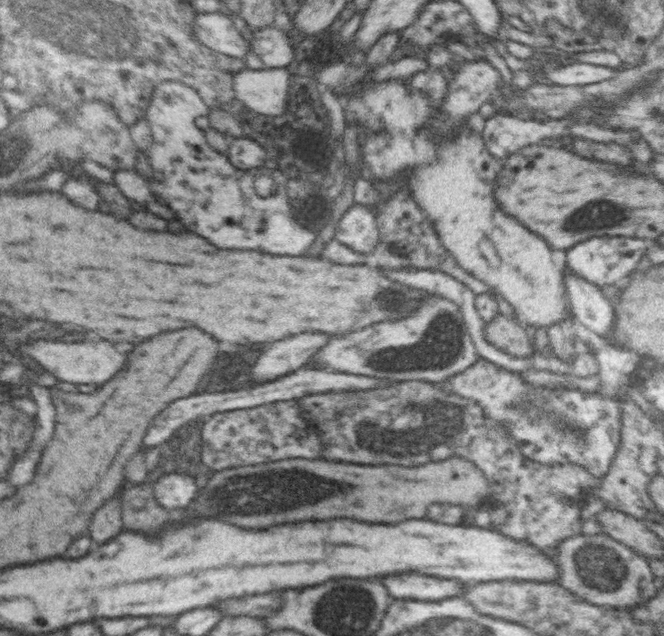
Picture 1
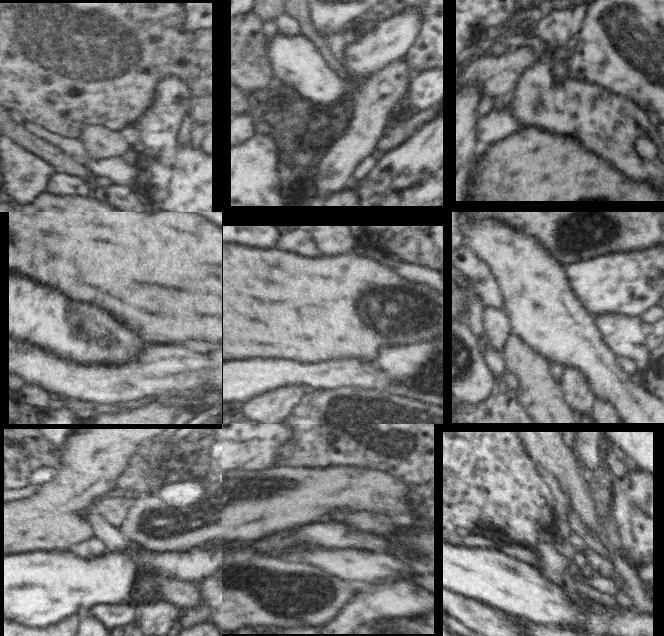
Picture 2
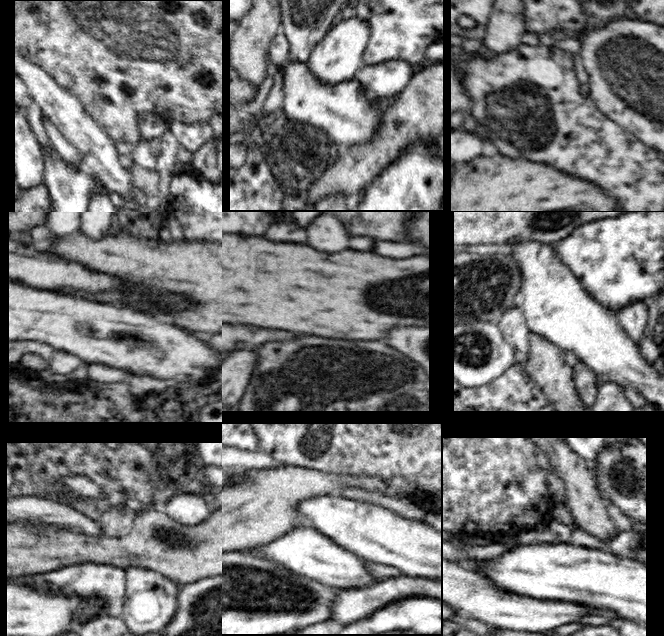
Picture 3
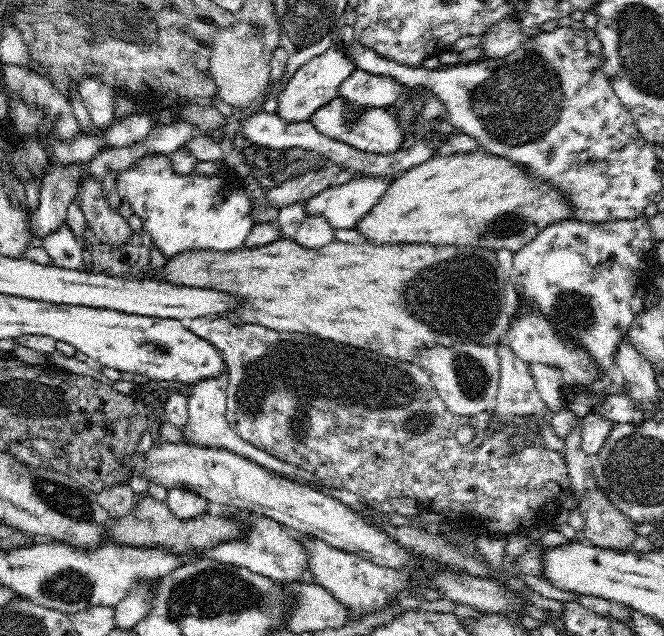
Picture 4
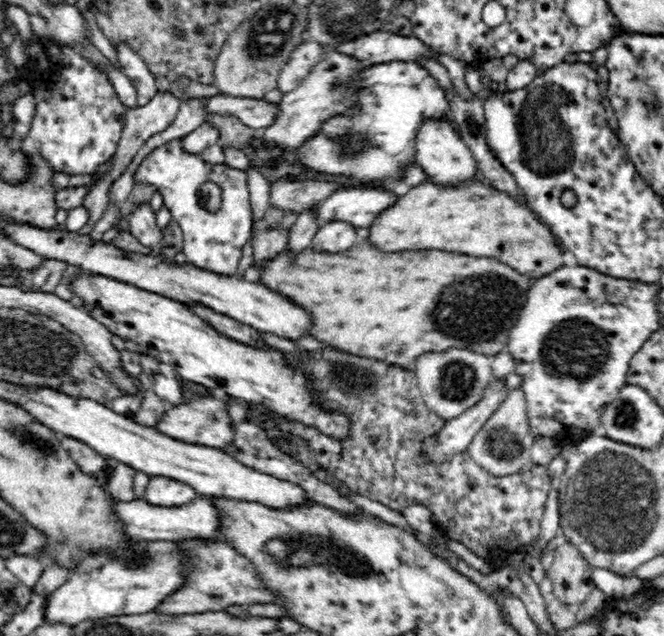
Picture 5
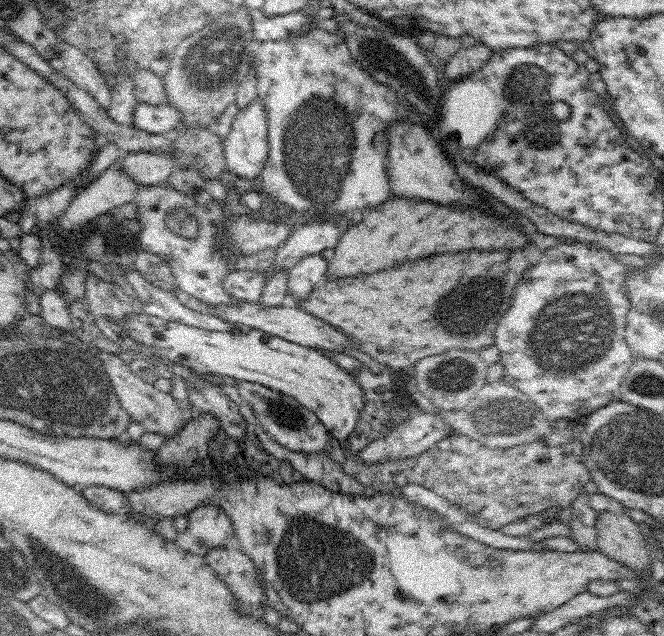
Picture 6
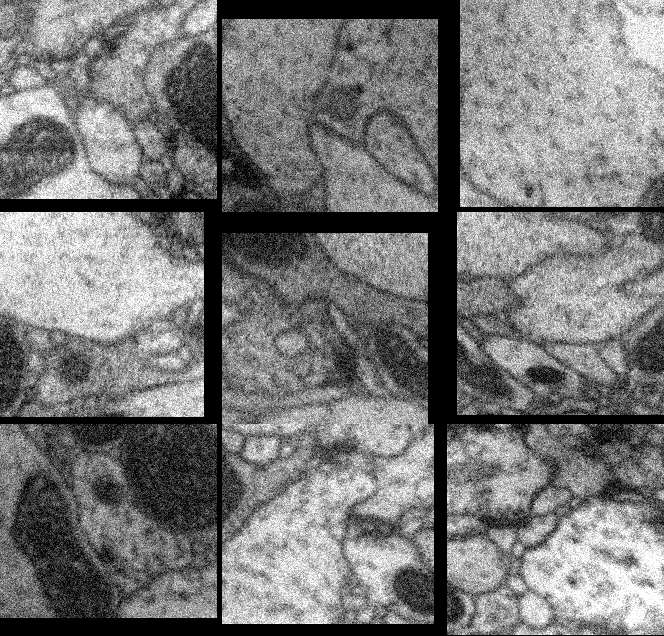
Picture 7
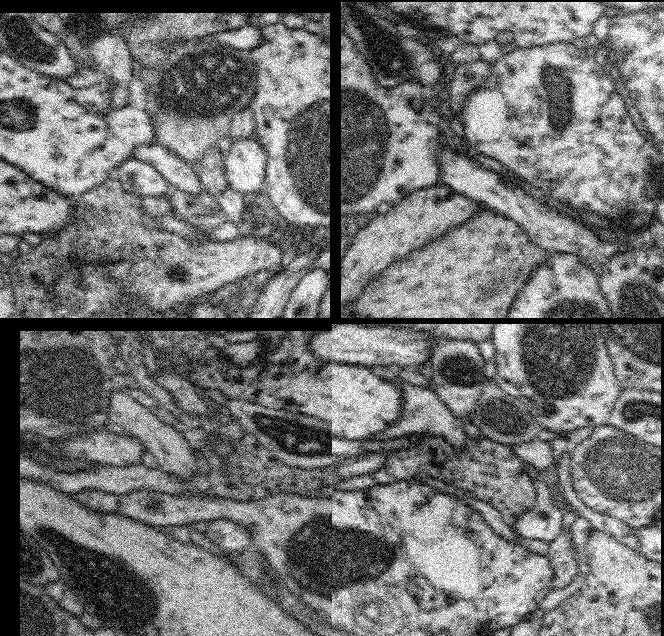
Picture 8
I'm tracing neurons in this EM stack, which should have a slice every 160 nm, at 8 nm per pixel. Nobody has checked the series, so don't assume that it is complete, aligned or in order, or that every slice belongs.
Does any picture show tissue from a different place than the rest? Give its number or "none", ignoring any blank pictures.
7

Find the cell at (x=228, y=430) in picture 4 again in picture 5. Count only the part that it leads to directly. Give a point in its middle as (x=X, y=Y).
(x=205, y=424)

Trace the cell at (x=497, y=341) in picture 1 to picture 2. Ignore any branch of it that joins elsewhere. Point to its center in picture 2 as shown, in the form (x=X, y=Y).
(x=544, y=398)

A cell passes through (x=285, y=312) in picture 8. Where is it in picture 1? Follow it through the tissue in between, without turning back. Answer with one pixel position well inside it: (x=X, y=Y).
(x=358, y=227)

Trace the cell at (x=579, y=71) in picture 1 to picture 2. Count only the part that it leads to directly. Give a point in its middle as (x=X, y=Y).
(x=557, y=28)

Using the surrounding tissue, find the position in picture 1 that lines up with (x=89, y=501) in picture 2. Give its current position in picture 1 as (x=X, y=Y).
(x=81, y=496)

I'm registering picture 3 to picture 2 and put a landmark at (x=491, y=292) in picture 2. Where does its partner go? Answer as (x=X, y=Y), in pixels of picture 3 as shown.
(x=504, y=279)

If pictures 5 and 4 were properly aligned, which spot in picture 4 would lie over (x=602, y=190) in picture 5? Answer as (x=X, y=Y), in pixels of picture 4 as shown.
(x=589, y=139)

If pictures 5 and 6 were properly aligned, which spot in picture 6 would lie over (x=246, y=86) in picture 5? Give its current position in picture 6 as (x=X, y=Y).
(x=215, y=90)

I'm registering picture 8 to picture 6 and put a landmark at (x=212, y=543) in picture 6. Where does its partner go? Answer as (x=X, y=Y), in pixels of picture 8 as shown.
(x=221, y=545)

